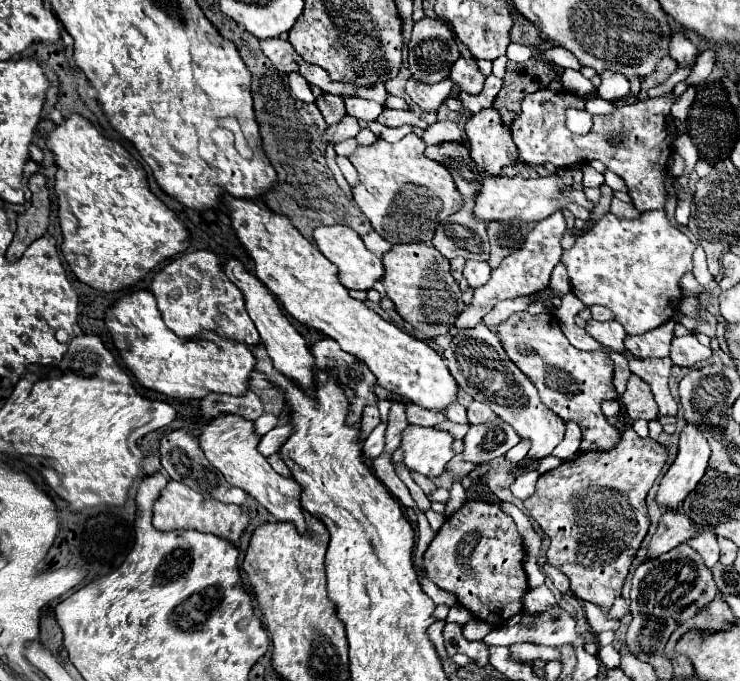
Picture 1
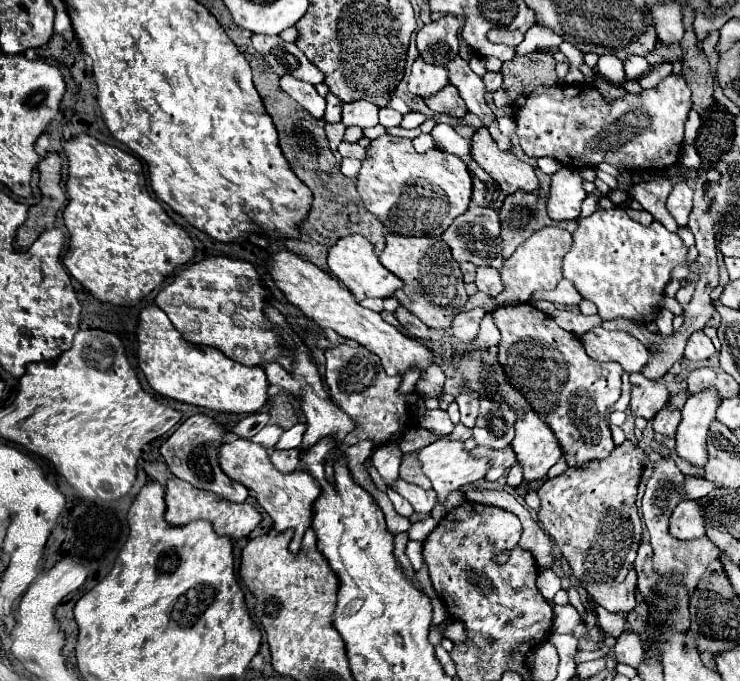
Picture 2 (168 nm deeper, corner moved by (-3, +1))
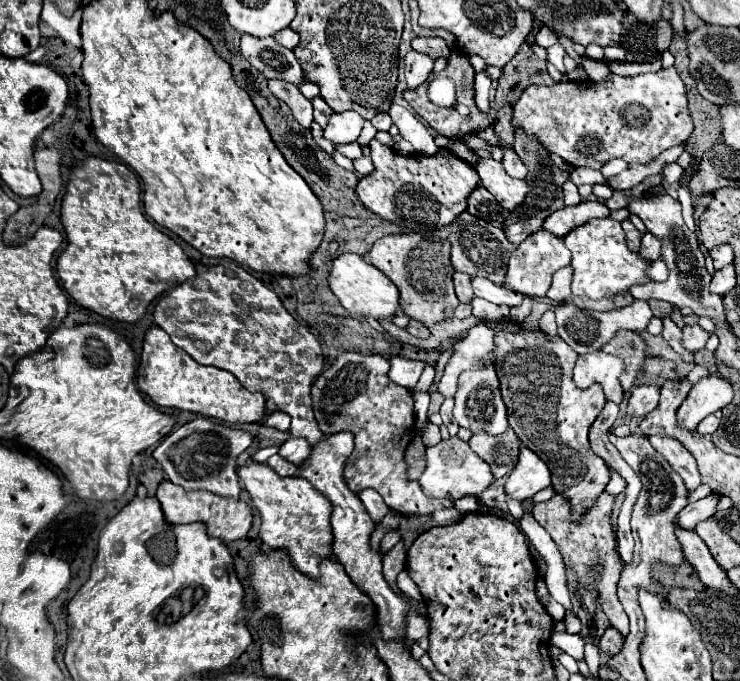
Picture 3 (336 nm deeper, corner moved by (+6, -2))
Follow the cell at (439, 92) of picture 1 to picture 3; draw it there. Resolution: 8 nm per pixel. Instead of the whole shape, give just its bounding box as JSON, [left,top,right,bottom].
[405,50,433,88]

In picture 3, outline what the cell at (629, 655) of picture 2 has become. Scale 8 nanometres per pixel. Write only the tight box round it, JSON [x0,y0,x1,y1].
[599,626,623,656]

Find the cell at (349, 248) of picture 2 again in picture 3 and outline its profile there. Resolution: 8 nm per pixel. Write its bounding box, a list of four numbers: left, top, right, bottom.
[329,254,399,320]

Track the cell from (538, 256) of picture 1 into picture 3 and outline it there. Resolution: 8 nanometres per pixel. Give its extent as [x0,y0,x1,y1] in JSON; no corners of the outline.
[505,230,571,296]

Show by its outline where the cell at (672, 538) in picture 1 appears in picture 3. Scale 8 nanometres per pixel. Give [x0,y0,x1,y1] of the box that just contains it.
[677,494,719,530]

